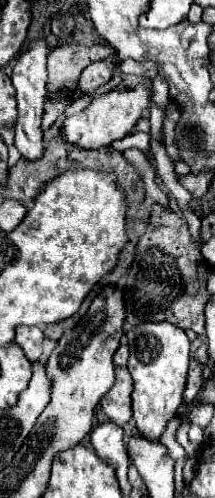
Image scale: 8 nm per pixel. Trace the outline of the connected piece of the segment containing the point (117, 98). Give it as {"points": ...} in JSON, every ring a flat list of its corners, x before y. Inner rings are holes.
{"points":[[138,86,134,90,116,88,116,90,108,92,108,94,96,96,88,104,88,108,84,108,82,112,72,114,72,116,66,116,58,124,58,128,62,132,60,136,68,144,74,144,74,146,84,148,84,150,96,150,96,148,102,148,102,146,110,146,114,140,124,138,136,126,136,120,142,116,142,112,150,104,152,104,152,92,146,90,144,86]]}

